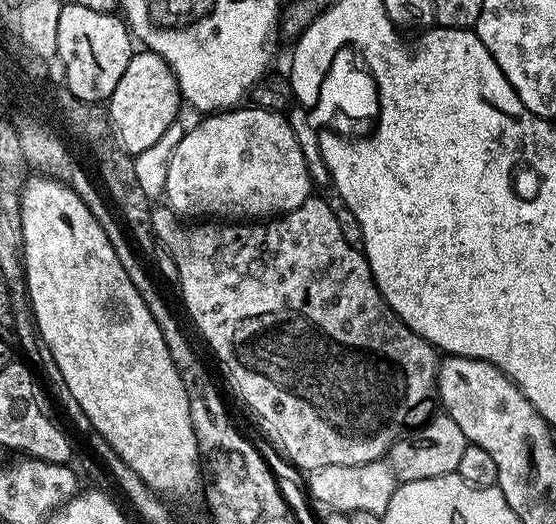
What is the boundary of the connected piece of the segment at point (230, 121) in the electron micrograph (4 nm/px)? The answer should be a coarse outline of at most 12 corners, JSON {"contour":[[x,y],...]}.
{"contour":[[281,112],[187,127],[168,162],[179,218],[277,218],[311,199]]}

